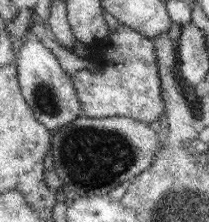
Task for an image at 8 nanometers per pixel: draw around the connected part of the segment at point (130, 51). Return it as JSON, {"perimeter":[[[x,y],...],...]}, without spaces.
{"perimeter":[[[121,25],[116,33],[111,35],[109,31],[104,40],[90,48],[93,50],[91,61],[98,66],[98,72],[80,69],[71,76],[82,115],[90,118],[132,118],[149,125],[164,112],[152,40]]]}

